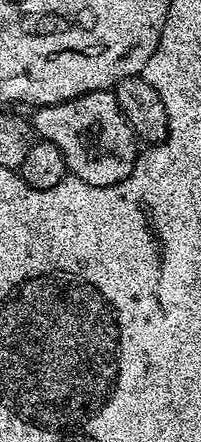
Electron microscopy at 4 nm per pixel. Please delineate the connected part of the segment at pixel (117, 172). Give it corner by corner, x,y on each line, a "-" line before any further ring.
105,89
93,91
56,105
40,105
34,110
34,113
33,124
36,134
42,140
53,143
53,147
60,149
61,155
65,155
68,170
85,183
97,187
116,185
135,170
135,160
139,158
141,145
135,132
131,130
131,124
125,119
114,92

